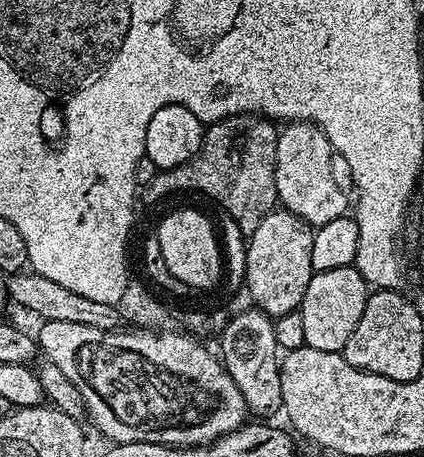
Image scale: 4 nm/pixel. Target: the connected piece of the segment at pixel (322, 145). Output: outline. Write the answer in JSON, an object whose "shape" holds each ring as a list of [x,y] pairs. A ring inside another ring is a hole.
{"shape":[[[292,122],[280,130],[274,183],[277,184],[280,206],[312,227],[346,216],[353,201],[354,185],[349,163],[311,122]]]}

